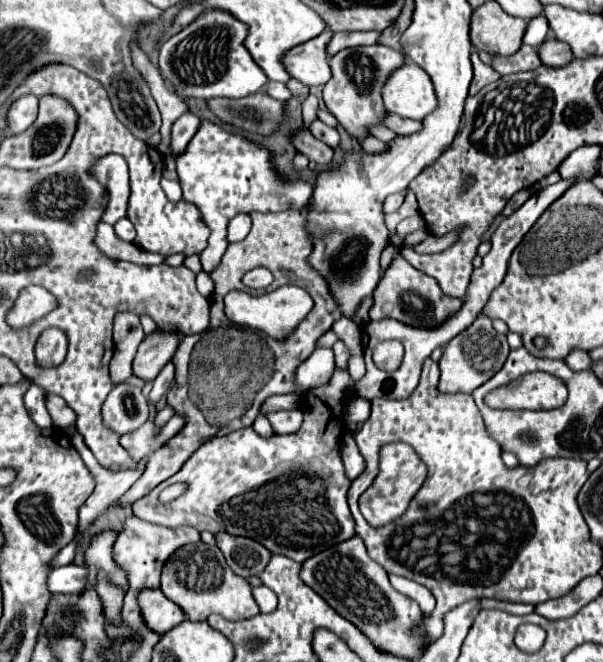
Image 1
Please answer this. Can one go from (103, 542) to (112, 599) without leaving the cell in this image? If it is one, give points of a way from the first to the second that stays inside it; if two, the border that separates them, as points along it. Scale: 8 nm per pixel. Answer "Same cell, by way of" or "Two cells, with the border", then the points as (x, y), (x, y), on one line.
Two cells, with the border (96, 591), (98, 585), (98, 576), (100, 576), (101, 573), (104, 573), (108, 577), (108, 580), (116, 588), (119, 588), (124, 594)

